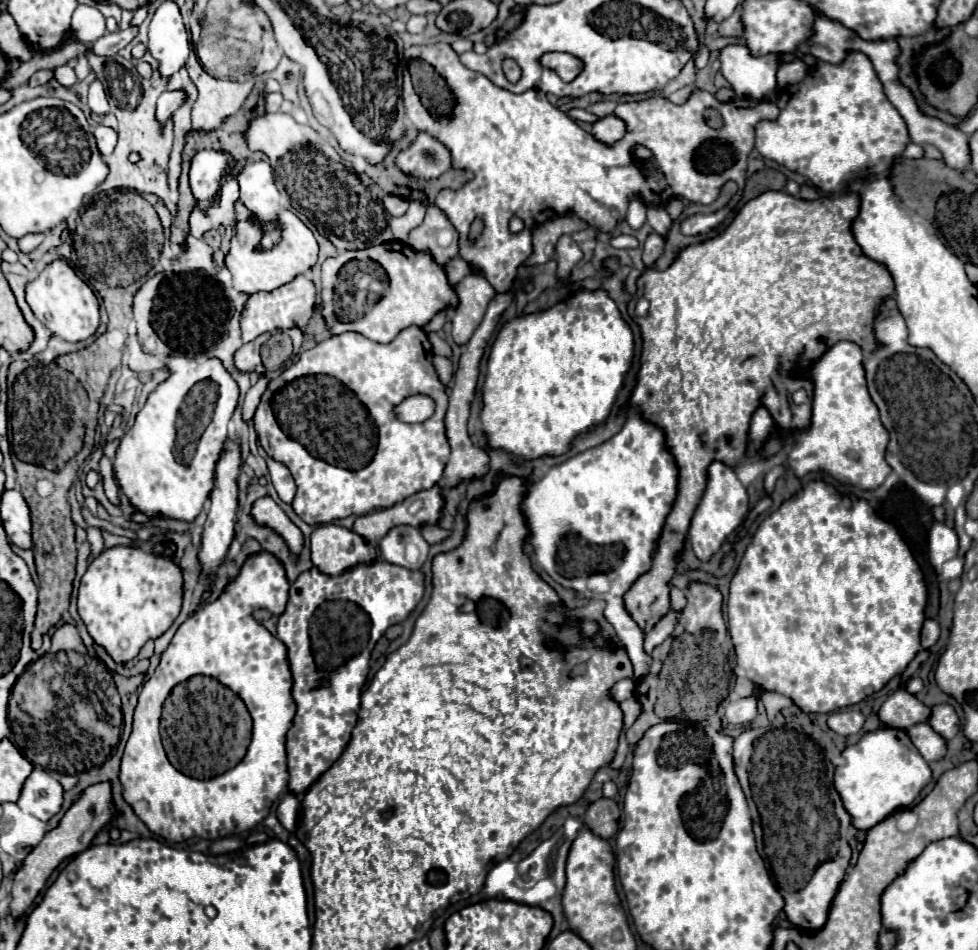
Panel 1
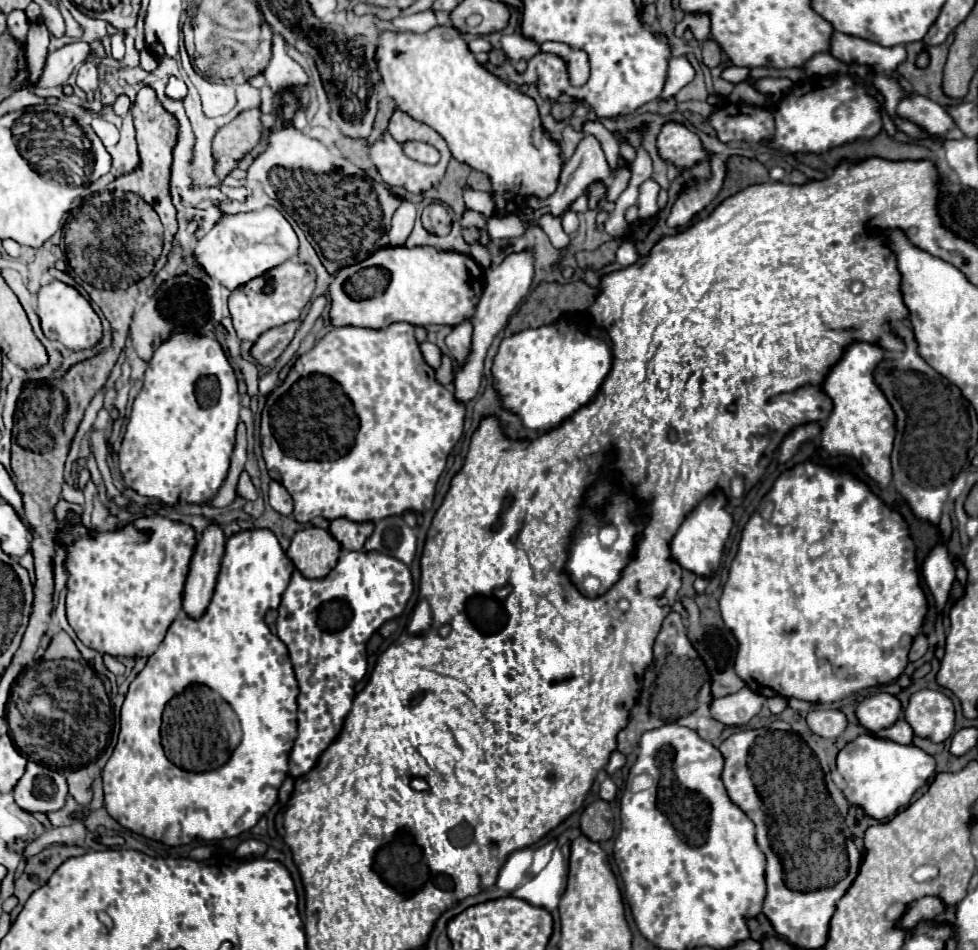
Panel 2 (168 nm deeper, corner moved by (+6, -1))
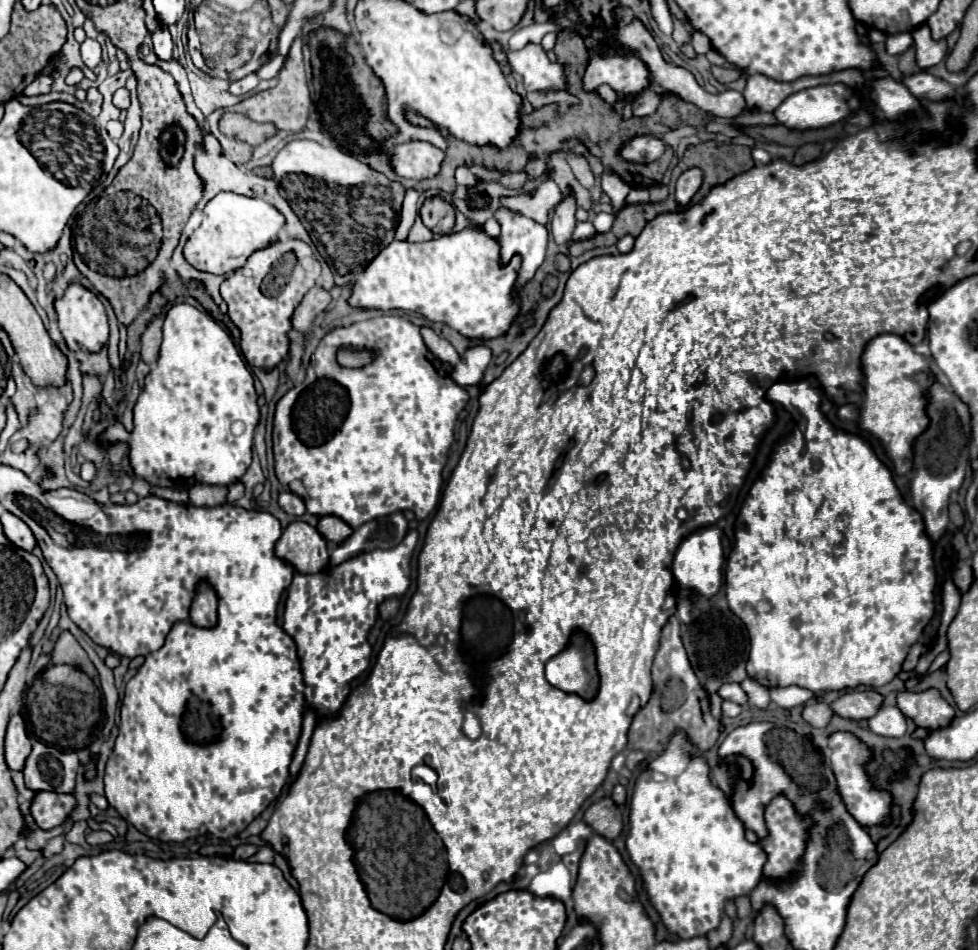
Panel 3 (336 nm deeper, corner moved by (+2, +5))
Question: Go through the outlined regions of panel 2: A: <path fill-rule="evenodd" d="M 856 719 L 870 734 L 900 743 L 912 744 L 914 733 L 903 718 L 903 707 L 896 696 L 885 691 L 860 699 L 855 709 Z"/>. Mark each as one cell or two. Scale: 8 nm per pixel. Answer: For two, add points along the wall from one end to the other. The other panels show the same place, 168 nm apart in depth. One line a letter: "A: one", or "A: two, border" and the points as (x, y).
A: two, border (901, 714), (889, 726), (872, 733)

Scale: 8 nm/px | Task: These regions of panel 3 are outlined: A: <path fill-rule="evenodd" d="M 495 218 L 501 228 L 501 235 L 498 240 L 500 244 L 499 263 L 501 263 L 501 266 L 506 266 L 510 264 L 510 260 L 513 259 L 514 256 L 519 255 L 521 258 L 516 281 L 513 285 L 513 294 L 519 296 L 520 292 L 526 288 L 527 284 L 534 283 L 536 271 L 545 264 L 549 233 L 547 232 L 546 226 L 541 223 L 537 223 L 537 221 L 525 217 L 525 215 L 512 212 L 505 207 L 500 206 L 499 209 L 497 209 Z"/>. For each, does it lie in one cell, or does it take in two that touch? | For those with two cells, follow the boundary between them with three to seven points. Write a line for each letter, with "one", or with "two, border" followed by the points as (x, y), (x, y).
A: one

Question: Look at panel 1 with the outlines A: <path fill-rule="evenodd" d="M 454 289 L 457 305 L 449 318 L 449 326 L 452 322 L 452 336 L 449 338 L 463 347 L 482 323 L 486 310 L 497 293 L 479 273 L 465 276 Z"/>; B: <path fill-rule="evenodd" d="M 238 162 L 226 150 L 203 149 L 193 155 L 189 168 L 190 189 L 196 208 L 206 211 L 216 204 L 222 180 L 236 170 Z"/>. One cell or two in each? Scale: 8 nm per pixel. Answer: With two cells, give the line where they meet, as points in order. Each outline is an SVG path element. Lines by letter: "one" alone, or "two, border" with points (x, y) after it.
A: one
B: one

